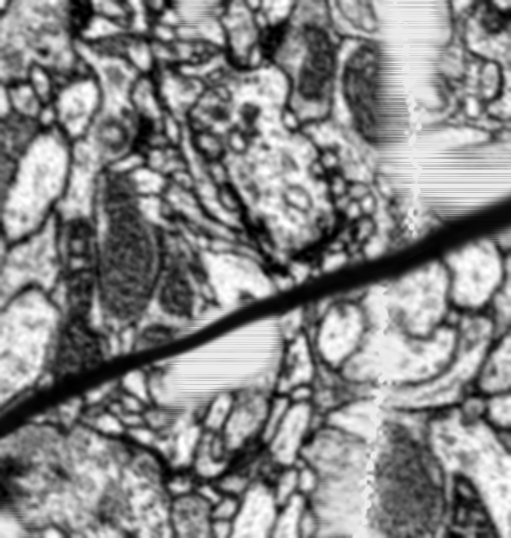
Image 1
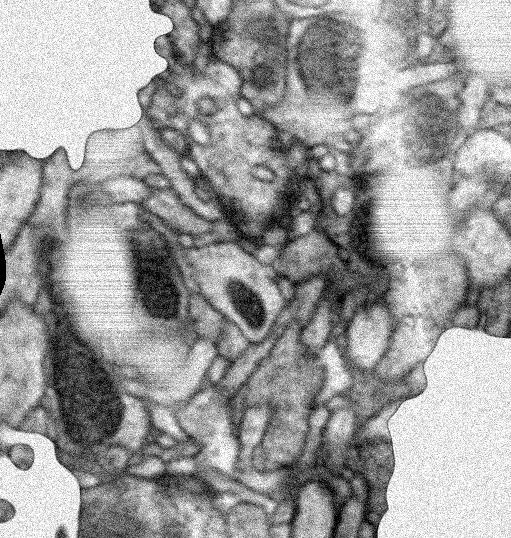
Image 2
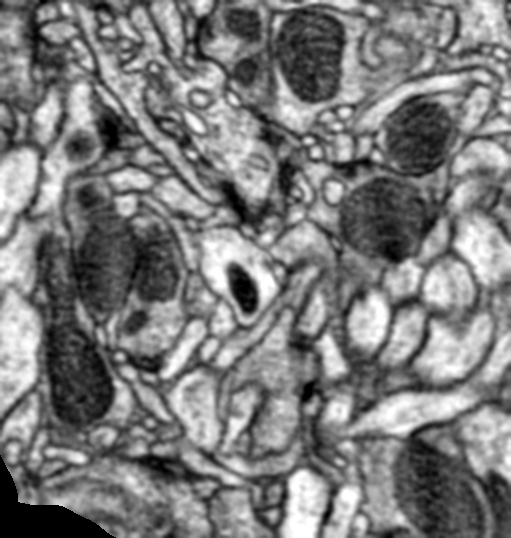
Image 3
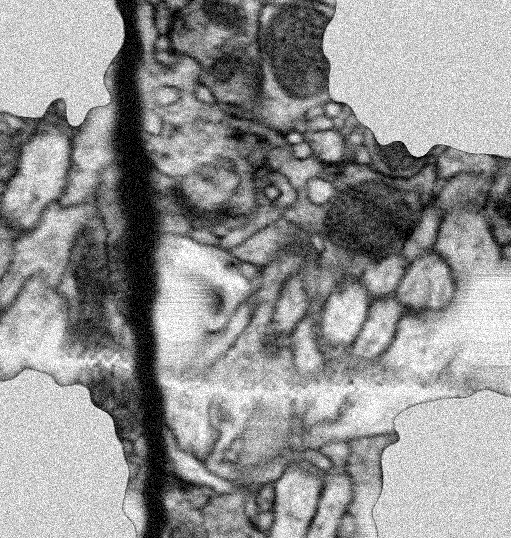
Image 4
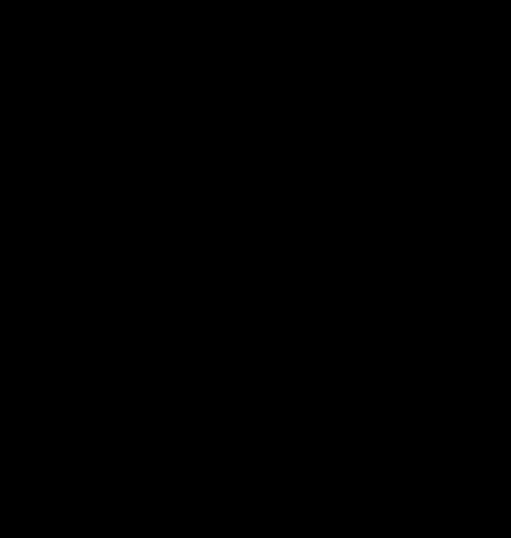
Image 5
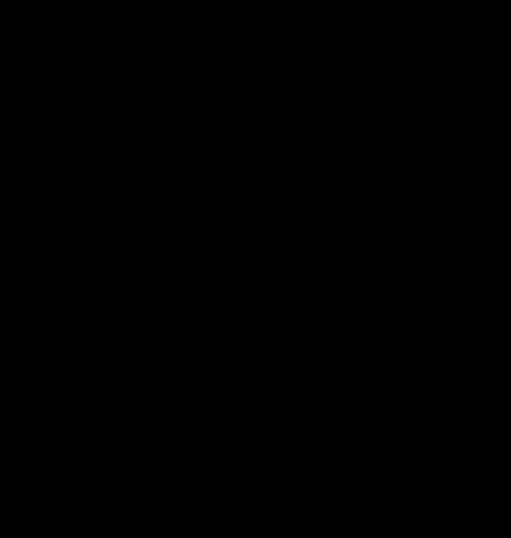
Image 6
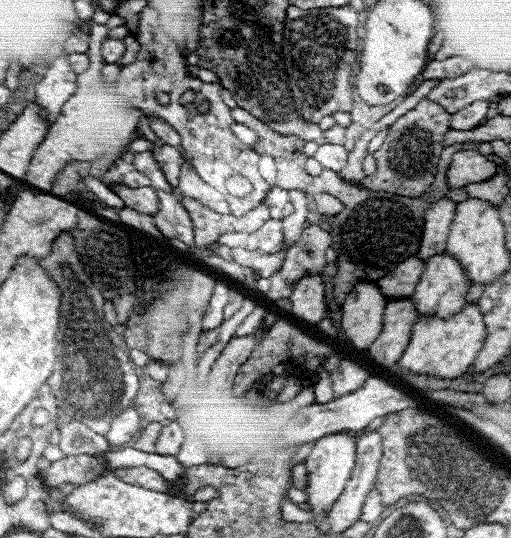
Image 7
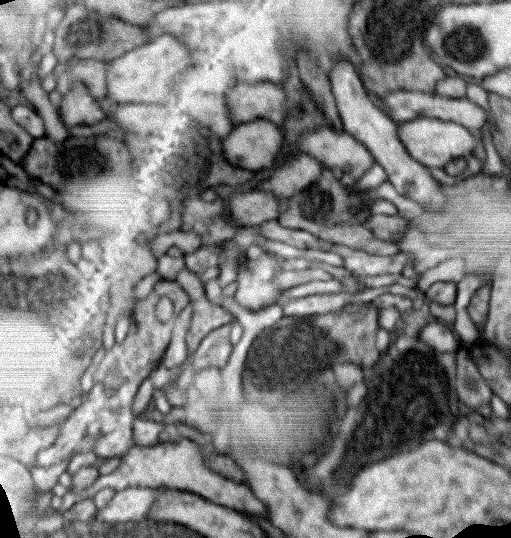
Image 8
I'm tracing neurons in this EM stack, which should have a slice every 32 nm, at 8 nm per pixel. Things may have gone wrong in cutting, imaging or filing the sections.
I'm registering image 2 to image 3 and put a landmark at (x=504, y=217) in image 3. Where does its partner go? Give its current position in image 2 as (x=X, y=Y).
(x=509, y=211)

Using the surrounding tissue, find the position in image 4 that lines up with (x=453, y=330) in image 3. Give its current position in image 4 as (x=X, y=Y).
(x=423, y=331)

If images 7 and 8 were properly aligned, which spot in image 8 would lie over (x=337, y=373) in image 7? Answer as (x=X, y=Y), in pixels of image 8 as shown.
(x=355, y=169)

